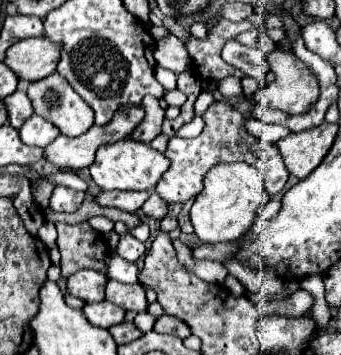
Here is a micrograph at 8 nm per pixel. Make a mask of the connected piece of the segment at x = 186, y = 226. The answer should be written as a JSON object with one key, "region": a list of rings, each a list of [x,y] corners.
{"region":[[[195,197],[185,202],[185,206],[183,206],[183,210],[181,210],[179,218],[177,218],[177,220],[179,220],[179,228],[181,228],[181,232],[183,232],[183,238],[187,238],[185,242],[187,242],[189,246],[193,246],[193,240],[195,240],[195,236],[193,236],[193,224],[189,217],[189,212],[194,201]]]}

